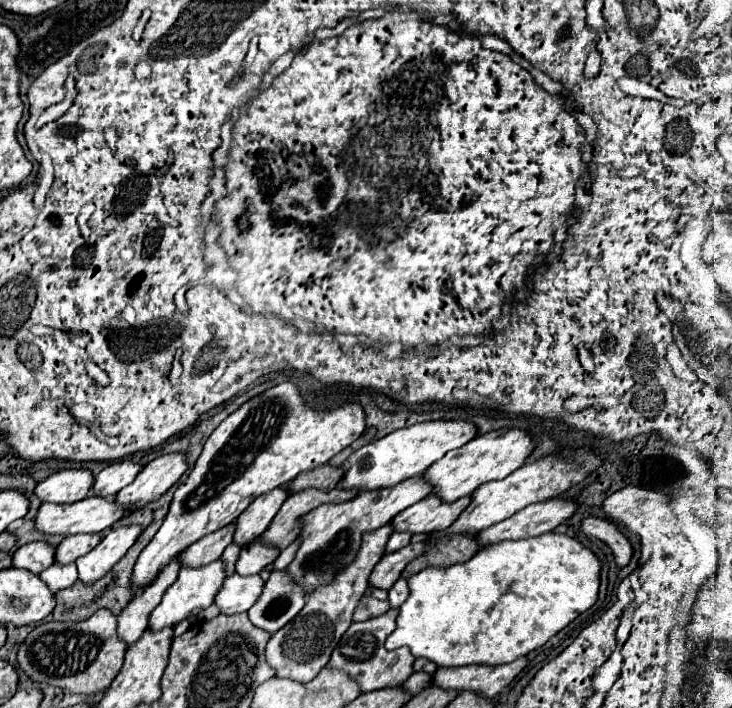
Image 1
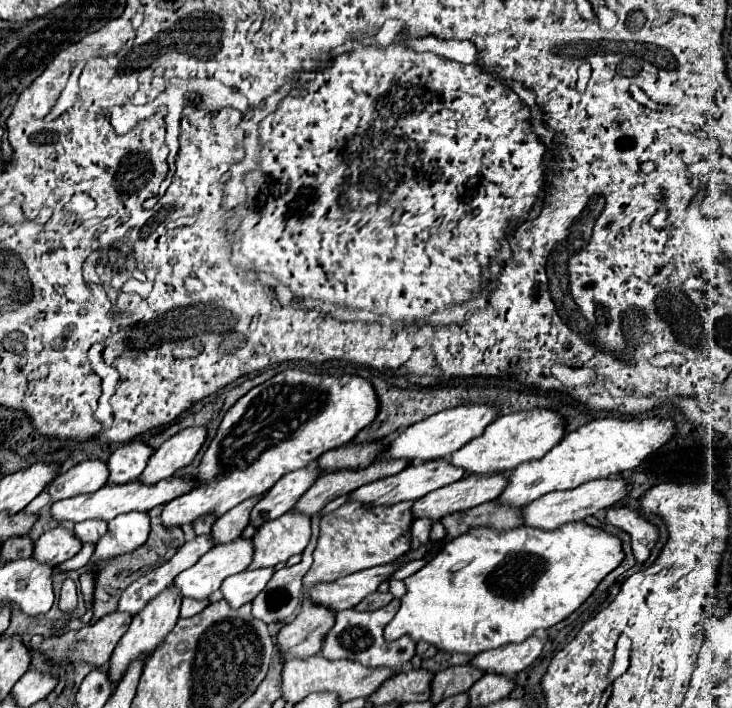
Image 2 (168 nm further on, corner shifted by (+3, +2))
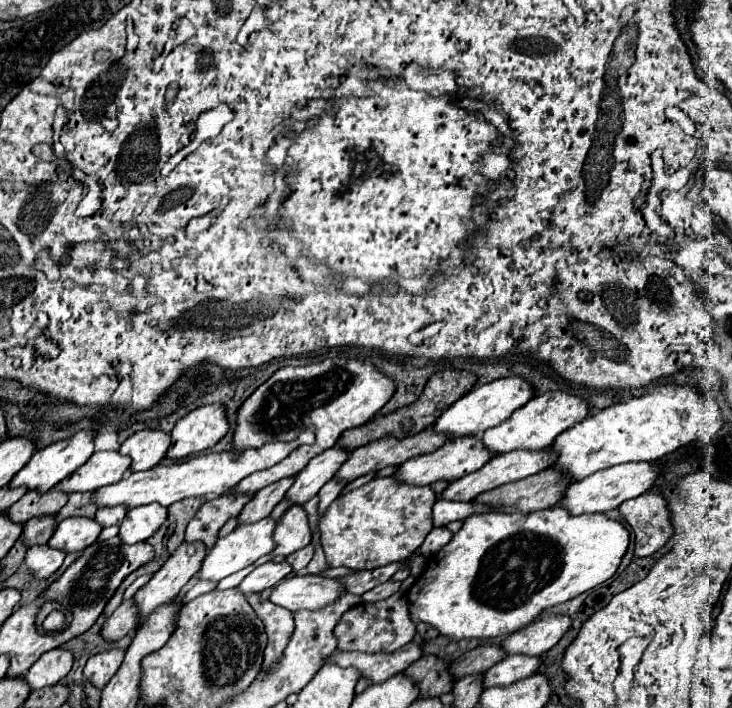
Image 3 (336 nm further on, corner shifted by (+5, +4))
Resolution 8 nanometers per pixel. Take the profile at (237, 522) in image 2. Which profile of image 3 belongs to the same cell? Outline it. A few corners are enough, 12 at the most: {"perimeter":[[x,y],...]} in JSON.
{"perimeter":[[294,476],[258,490],[242,508],[238,524],[270,516],[286,496]]}

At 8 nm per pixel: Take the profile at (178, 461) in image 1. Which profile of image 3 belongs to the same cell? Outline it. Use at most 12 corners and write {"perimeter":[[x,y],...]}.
{"perimeter":[[206,404],[172,430],[166,458],[212,448],[230,430],[226,404]]}

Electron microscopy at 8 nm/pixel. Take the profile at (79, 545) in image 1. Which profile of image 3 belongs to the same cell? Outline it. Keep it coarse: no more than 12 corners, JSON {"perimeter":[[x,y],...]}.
{"perimeter":[[100,508],[94,516],[102,526],[120,524],[128,508]]}

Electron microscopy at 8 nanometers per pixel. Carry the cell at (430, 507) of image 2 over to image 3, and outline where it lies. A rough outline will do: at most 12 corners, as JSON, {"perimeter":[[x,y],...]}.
{"perimeter":[[548,448],[494,456],[450,482],[444,500],[470,502],[482,492],[538,474]]}

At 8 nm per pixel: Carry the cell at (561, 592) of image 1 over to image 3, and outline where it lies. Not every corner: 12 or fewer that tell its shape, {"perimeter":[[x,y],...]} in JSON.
{"perimeter":[[562,506],[470,516],[410,588],[452,640],[610,580],[628,530]]}

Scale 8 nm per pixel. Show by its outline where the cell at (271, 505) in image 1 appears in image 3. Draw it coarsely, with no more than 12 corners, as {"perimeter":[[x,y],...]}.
{"perimeter":[[334,446],[296,474],[286,498],[302,504],[348,460]]}

